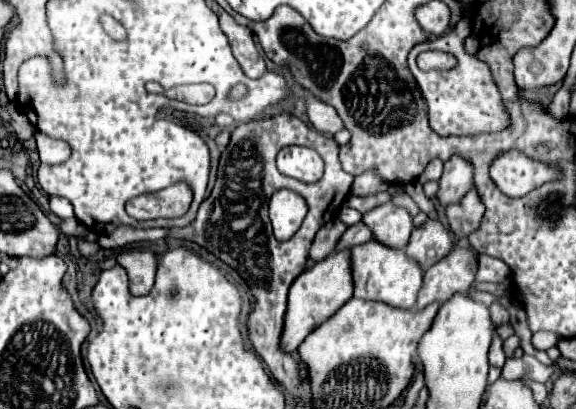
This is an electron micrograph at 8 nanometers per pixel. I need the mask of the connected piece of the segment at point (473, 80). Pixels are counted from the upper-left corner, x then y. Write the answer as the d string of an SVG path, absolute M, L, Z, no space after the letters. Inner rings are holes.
M465 17L464 20L458 21L454 25L454 29L448 31L446 35L436 37L436 39L426 41L426 43L418 43L408 53L408 67L410 67L412 75L414 75L426 103L428 103L430 127L438 135L450 137L450 135L498 133L498 131L510 127L510 115L504 109L500 89L498 89L498 85L496 85L496 81L492 79L492 73L490 73L490 65L476 59L474 55L468 55L464 51L464 39L470 35L471 28L471 19ZM428 49L438 49L438 51L452 53L458 59L458 65L448 69L448 71L440 71L440 69L420 71L418 67L414 67L416 55L420 51L428 51Z

